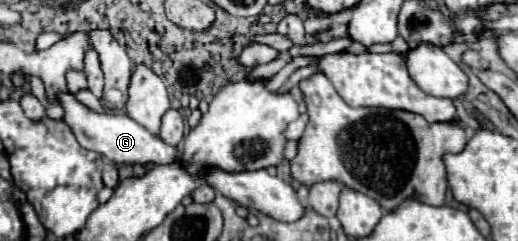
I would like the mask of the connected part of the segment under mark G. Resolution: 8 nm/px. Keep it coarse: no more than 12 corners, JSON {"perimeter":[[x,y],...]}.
{"perimeter":[[57,98],[83,148],[115,164],[169,164],[175,146],[125,114]]}

